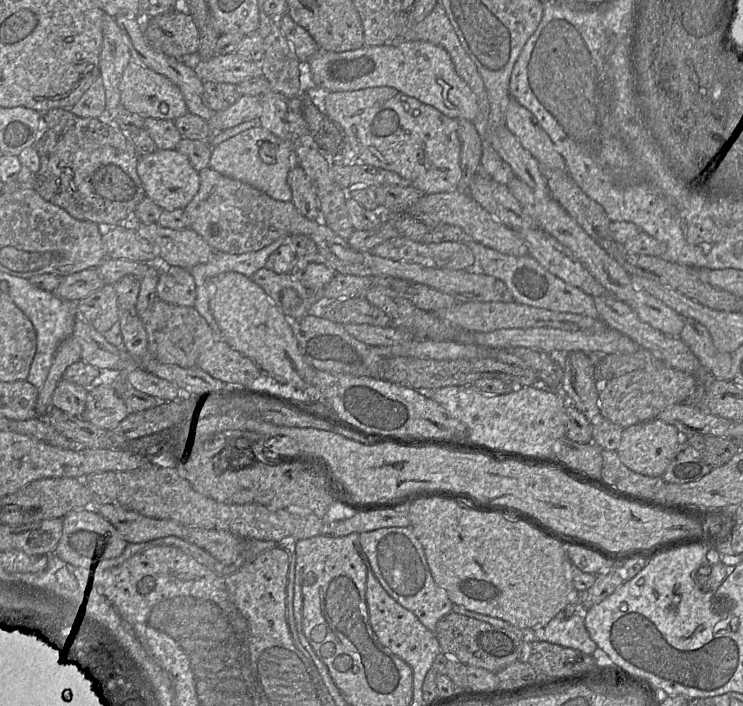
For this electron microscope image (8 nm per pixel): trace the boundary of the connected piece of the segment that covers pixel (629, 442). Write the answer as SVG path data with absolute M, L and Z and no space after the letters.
M656 418L623 429L616 452L630 470L646 476L662 477L675 457L680 440L681 433L675 426Z

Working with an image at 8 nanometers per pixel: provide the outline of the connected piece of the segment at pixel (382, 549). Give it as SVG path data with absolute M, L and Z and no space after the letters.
M388 527L359 534L362 551L366 554L371 569L385 591L401 606L411 611L430 631L435 632L438 621L452 612L453 602L446 591L434 581L423 547L409 527Z

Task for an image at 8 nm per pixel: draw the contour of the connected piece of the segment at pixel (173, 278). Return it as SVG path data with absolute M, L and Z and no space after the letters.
M177 266L162 267L156 292L158 299L167 303L194 307L196 285L188 269Z

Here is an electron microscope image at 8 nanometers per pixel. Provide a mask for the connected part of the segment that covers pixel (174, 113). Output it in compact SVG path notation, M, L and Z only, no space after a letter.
M130 61L119 84L121 106L128 111L158 119L175 120L188 112L180 89L167 77Z

